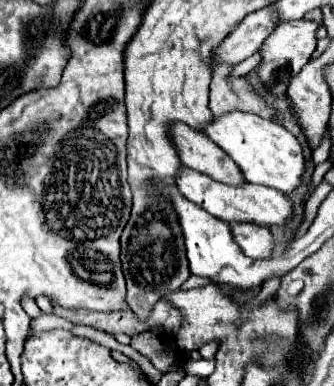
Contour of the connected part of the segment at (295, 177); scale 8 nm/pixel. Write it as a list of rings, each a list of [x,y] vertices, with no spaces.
[[[232,111],[220,119],[214,119],[204,133],[220,149],[224,149],[228,157],[232,157],[232,161],[240,167],[240,171],[250,183],[278,189],[284,195],[290,195],[302,183],[302,175],[304,175],[302,145],[282,125],[266,121],[252,113]]]

